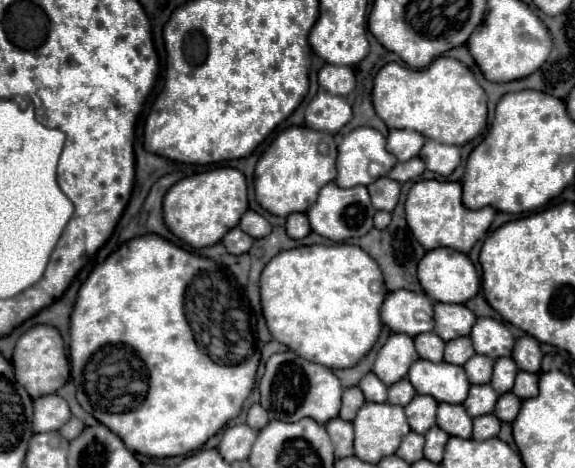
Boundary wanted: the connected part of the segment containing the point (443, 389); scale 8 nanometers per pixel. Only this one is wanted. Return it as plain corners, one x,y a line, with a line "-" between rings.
416,360
410,366
408,380
418,394
430,394
438,402
462,404
468,394
468,378
462,366
450,366
448,362

